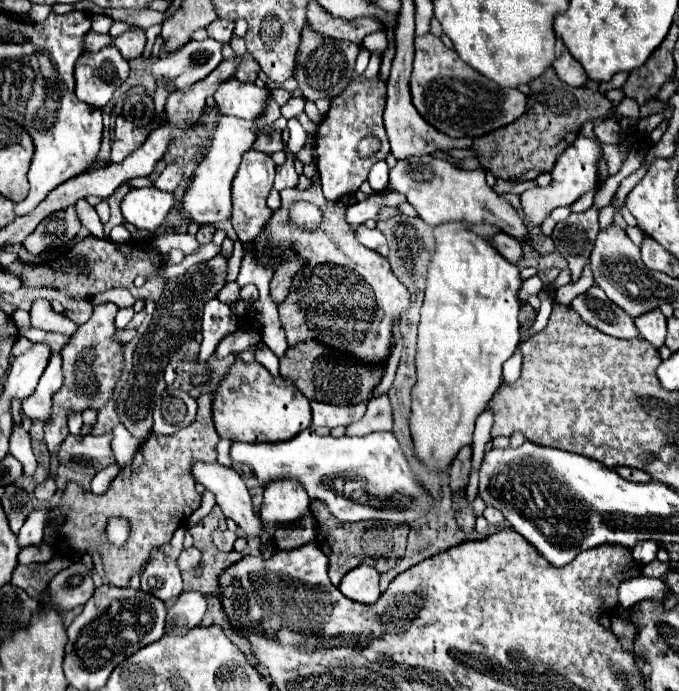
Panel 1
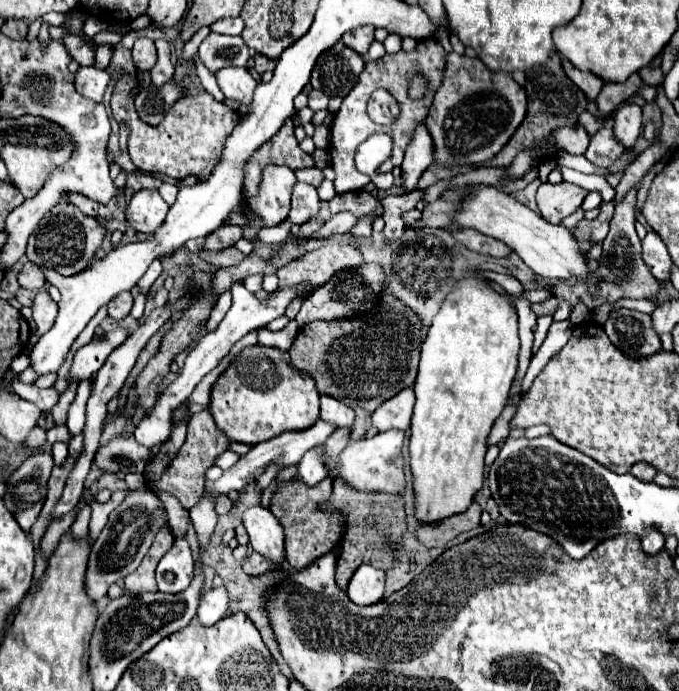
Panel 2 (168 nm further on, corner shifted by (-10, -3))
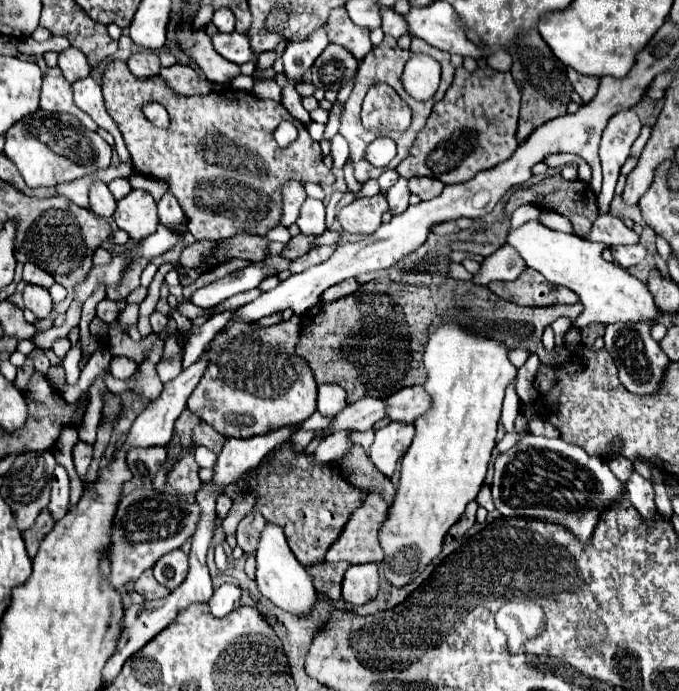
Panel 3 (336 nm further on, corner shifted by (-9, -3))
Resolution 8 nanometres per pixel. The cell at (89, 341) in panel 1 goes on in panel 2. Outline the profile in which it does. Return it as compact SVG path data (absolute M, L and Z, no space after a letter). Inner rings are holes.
M123 291L123 293L119 293L115 299L109 301L107 311L109 311L109 315L111 315L115 321L121 321L123 317L129 315L131 307L133 307L133 295L131 295L131 291Z

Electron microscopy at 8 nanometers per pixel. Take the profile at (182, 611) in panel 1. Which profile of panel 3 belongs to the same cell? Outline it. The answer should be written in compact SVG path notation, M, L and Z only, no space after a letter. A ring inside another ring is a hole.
M232 583L220 585L208 601L210 613L214 617L224 617L238 605L238 599L240 599L240 587L238 585L232 585Z

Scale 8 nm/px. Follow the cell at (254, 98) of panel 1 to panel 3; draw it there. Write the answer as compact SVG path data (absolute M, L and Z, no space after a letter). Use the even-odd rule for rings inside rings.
M182 27L176 37L180 47L198 63L210 83L230 83L240 75L240 67L214 51L210 37L202 29L194 33L192 27Z

